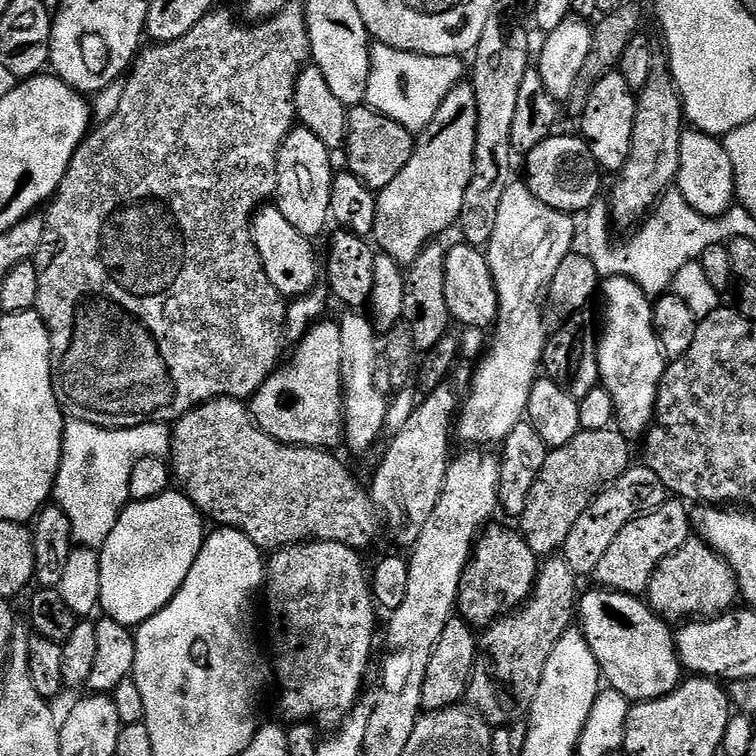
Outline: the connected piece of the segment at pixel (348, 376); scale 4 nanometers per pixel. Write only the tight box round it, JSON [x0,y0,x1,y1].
[339,314,389,452]

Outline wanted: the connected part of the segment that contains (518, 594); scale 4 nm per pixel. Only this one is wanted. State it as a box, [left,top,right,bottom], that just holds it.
[458,523,537,630]

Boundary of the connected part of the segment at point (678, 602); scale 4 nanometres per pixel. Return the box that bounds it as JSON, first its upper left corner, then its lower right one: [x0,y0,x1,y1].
[646,538,737,622]

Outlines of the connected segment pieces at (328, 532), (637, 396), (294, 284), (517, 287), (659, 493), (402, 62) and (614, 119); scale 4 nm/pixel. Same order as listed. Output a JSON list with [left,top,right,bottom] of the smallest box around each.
[[170,400,382,550],[579,276,666,431],[252,207,317,298],[454,179,578,446],[562,466,665,578],[364,44,466,134],[579,70,636,173]]

